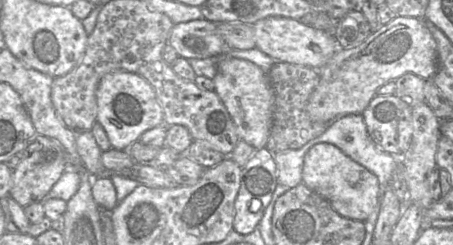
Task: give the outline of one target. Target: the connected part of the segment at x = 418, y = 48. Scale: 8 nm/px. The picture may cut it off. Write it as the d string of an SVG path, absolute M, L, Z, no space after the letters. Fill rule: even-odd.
M396 16L360 45L339 49L318 70L320 80L309 97L308 114L313 120L324 123L332 123L344 115L362 114L381 86L406 73L430 80L437 71L437 61L437 44L425 21Z

